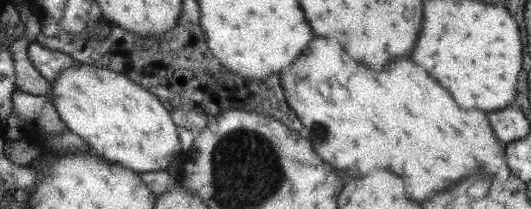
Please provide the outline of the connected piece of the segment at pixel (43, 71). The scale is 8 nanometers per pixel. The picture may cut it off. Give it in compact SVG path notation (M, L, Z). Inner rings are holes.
M36 42L28 43L26 52L31 64L47 82L55 80L59 72L75 64L71 57L59 51L52 51Z

